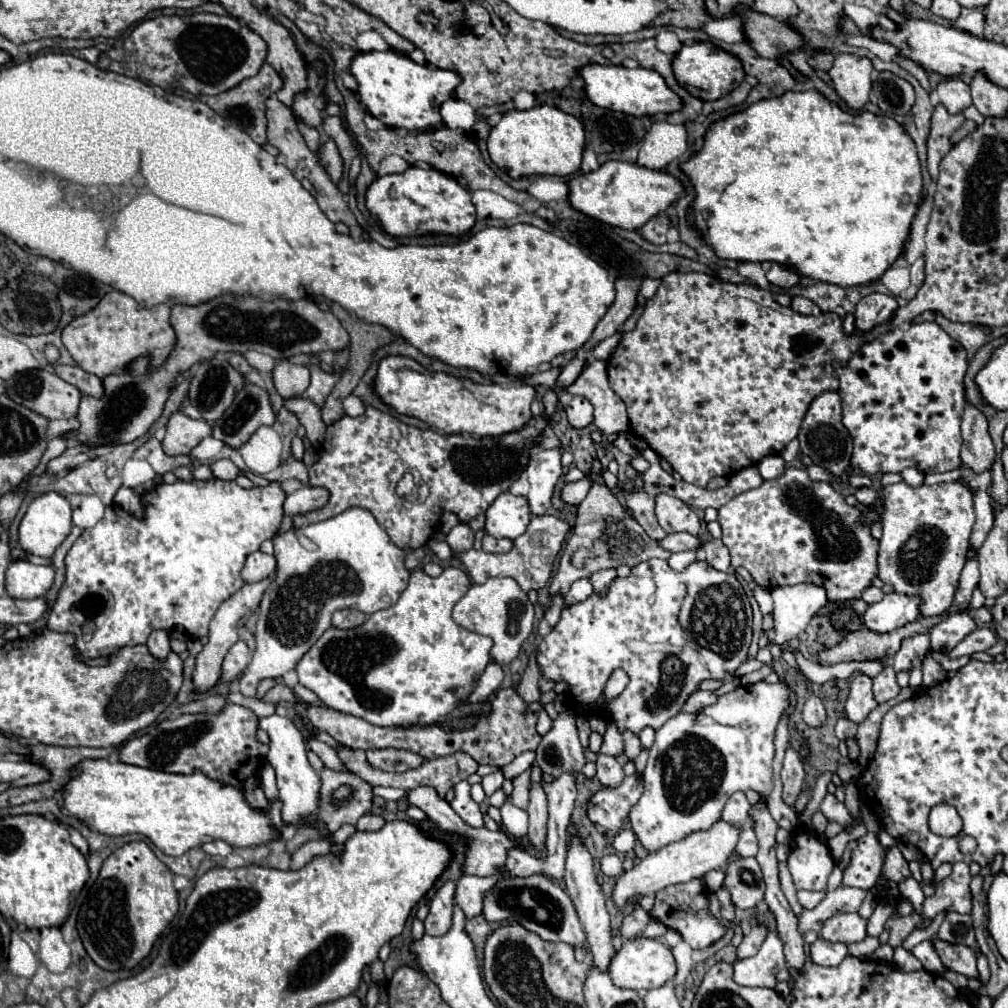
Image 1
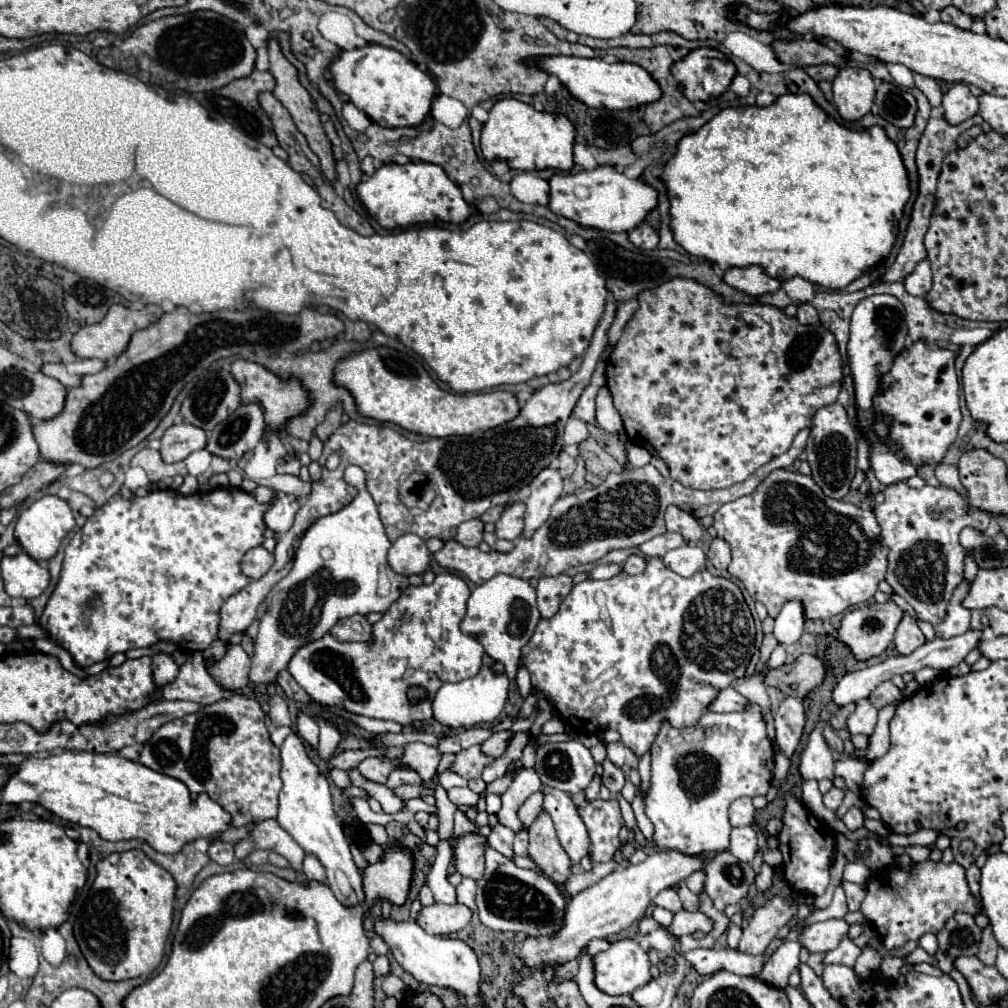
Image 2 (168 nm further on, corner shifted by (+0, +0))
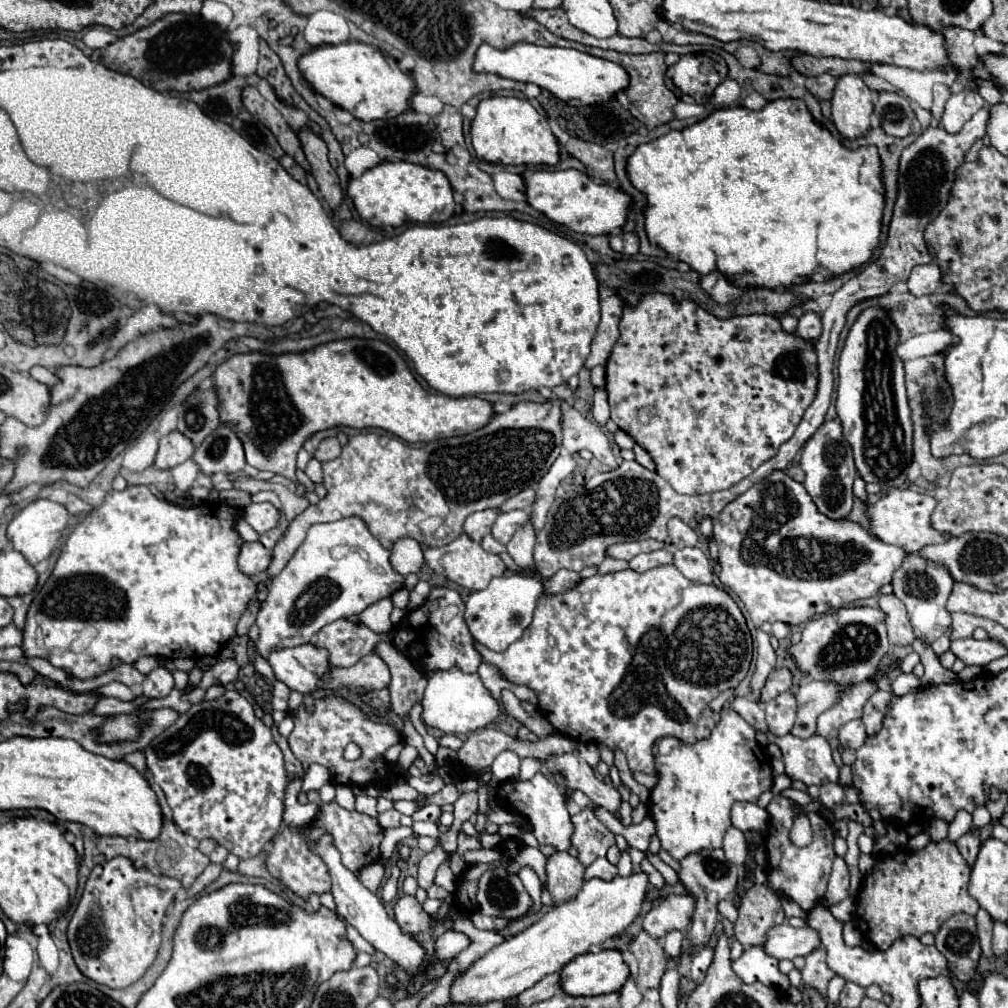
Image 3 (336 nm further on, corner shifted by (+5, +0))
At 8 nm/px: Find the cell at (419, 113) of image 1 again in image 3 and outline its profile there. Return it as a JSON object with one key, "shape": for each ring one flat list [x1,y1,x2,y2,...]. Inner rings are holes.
{"shape":[[359,41,319,47,299,59,299,69,317,93,331,99,335,105,349,111,359,121,399,117,411,109,409,101,417,89,413,77,401,71,393,57,385,55,373,45]]}

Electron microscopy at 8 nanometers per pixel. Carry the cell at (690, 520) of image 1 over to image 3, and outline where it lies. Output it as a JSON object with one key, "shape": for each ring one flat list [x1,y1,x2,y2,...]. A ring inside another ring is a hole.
{"shape":[[673,517,669,523,667,523,667,529,669,529,669,543,673,547,695,547,697,545,697,533,685,525,681,519]]}

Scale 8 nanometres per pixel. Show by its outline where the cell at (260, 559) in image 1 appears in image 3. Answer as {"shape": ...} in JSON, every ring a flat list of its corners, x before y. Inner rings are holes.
{"shape":[[243,543,237,563,239,563,239,569,245,575,255,577,255,575,263,573,269,567,271,555,269,555,269,551,261,543]]}

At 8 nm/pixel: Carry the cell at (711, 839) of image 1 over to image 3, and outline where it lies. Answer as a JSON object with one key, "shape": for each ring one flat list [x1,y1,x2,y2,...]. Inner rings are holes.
{"shape":[[639,871,633,873,629,877,613,877,611,881,605,879,591,879,585,881,581,891,571,897,569,901,555,905,549,913,545,913,535,925,527,927,525,931,521,931,515,937,509,937,507,941,503,941,501,945,493,947,487,955,483,955,481,959,477,959,465,975,455,977,453,987,451,987,451,1001,453,1003,489,1003,489,1001,503,1001,509,997,517,997,521,995,525,989,533,987,537,981,541,981,545,975,549,973,557,973,561,971,569,961,573,961,577,955,583,955,589,951,591,945,603,945,607,939,621,935,633,921,635,917,641,913,641,905,645,899,649,887,649,877,647,873]]}

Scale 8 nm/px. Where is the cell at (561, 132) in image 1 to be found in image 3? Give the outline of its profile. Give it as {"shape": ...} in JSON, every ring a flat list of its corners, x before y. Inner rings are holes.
{"shape":[[489,97,477,107,471,125,473,149,479,159,497,165,557,165,559,143,543,115,527,99,517,97]]}

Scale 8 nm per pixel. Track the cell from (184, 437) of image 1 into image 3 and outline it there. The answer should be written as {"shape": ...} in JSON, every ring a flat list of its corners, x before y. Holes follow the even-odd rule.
{"shape":[[171,431,159,441,159,451,155,457,155,467,171,469,193,457,195,445,181,431]]}

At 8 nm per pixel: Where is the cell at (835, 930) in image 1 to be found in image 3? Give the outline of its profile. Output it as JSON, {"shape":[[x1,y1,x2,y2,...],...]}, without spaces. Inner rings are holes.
{"shape":[[781,923,767,933,765,941,765,951,775,959,805,957,819,947,821,947,821,937,809,925,795,929,789,923]]}

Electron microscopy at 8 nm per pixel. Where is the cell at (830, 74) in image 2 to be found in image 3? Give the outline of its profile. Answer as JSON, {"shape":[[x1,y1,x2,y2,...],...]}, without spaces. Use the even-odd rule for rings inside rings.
{"shape":[[823,73,823,75,817,75,817,77,807,77,805,79,805,87,817,99,831,99,833,89,835,89,835,83,837,83,837,79,833,75,829,75,829,73]]}

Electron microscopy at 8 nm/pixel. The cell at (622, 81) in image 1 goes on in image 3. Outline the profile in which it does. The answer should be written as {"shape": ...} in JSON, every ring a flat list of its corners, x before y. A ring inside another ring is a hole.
{"shape":[[483,43,477,51,473,69,477,73,495,73,507,79,535,83,551,91,555,97,559,97,567,105,575,105,575,107,607,103,617,93,625,91,629,85,629,73,613,61,605,61,605,59,575,51,575,49,541,47,541,45,531,45,531,43,515,43,513,47,505,51,499,51]]}

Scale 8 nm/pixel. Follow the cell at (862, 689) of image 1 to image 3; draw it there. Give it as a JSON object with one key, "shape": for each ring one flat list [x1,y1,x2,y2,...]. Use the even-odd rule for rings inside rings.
{"shape":[[857,719,857,721,849,721,845,723,841,729,839,729,839,743,843,747,851,747,851,749,859,749,867,739,867,733,865,733,865,727,863,727,863,721]]}

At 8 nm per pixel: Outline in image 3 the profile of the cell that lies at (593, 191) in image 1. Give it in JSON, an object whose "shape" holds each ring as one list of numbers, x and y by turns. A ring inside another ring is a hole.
{"shape":[[577,169,525,171,523,179,527,183,527,203,539,213,545,213,551,221,569,227,575,233,609,235,613,229,625,225,629,207,633,203,631,195,627,195,623,189,611,187,607,183,597,183,593,177]]}

